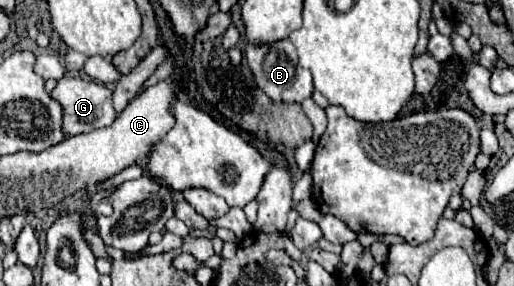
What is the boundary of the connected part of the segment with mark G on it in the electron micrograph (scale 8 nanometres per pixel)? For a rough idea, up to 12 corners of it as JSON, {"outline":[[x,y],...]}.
{"outline":[[75,75],[51,97],[63,107],[67,137],[117,117],[111,89]]}

